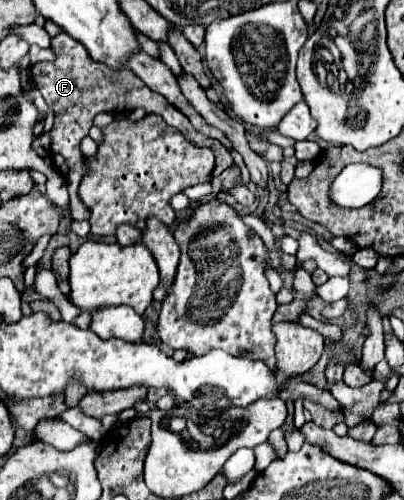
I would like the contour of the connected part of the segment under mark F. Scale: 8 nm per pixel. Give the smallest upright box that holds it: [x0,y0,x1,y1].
[31,31,233,221]

